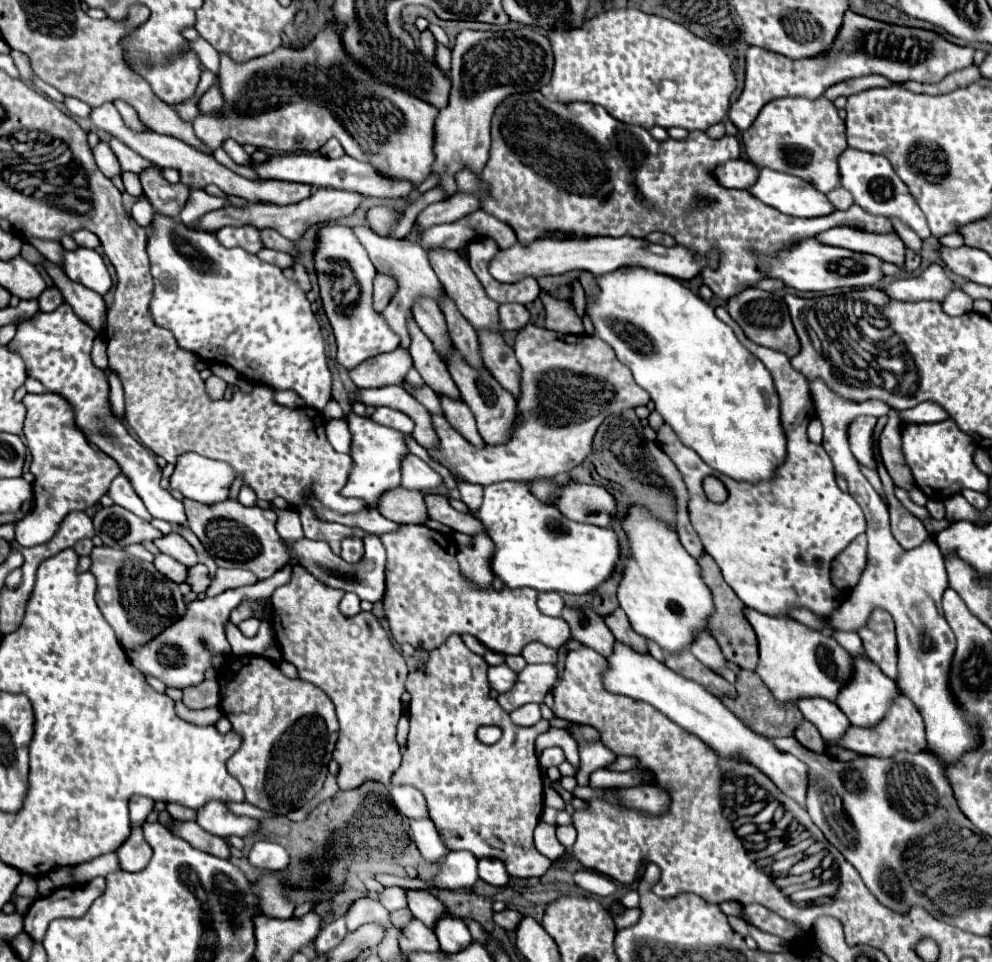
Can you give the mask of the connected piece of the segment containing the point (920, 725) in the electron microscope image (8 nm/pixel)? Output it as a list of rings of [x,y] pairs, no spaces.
[[[900,695],[898,701],[892,703],[890,711],[886,717],[876,725],[874,729],[858,729],[850,727],[848,733],[842,737],[842,741],[826,743],[826,745],[842,745],[846,749],[852,749],[862,755],[874,755],[874,757],[892,757],[896,751],[906,751],[906,753],[920,753],[926,747],[926,737],[924,737],[924,721],[912,701],[906,695]]]

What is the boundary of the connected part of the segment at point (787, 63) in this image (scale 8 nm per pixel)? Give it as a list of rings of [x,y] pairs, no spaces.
[[[846,11],[842,19],[842,29],[838,29],[838,37],[834,37],[830,49],[826,53],[820,53],[818,57],[804,57],[804,61],[794,61],[768,49],[750,47],[746,51],[744,91],[738,97],[738,101],[732,103],[728,117],[740,131],[746,131],[756,121],[762,107],[772,99],[780,99],[780,97],[818,99],[824,95],[828,87],[840,81],[872,75],[872,73],[884,75],[894,83],[900,81],[938,83],[946,75],[974,65],[974,51],[976,51],[974,47],[962,47],[950,43],[940,33],[928,29],[892,25]]]

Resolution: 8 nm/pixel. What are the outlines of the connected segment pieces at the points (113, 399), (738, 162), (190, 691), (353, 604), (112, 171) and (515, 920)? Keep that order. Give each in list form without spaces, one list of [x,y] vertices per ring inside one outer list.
[[[110,371],[108,381],[110,381],[110,403],[112,403],[112,411],[114,411],[114,415],[118,419],[122,419],[122,415],[124,415],[124,389],[122,389],[120,377],[114,371]]]
[[[734,159],[716,169],[716,177],[724,187],[732,189],[750,189],[758,181],[758,167],[746,159]]]
[[[216,679],[202,681],[200,685],[192,685],[184,689],[184,705],[188,709],[206,709],[220,705],[220,689]]]
[[[346,593],[344,599],[340,601],[340,611],[344,615],[356,615],[360,611],[360,599],[354,593]]]
[[[100,141],[92,151],[94,151],[94,157],[96,157],[96,163],[98,163],[100,171],[102,171],[108,179],[112,179],[114,175],[120,175],[120,173],[122,173],[122,171],[120,171],[120,165],[118,165],[118,159],[116,159],[116,155],[112,153],[112,149],[108,147],[106,141]]]
[[[504,909],[504,911],[500,911],[500,913],[494,915],[494,921],[496,921],[500,927],[504,927],[506,931],[514,931],[514,929],[520,925],[522,917],[524,917],[524,915],[522,915],[520,911]]]

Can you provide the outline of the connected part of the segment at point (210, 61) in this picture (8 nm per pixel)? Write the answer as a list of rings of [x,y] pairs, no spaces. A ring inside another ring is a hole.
[[[202,39],[192,41],[192,49],[194,49],[196,55],[202,59],[204,67],[218,75],[218,65],[220,65],[220,55],[218,55],[218,51],[216,51],[208,41],[202,41]]]

